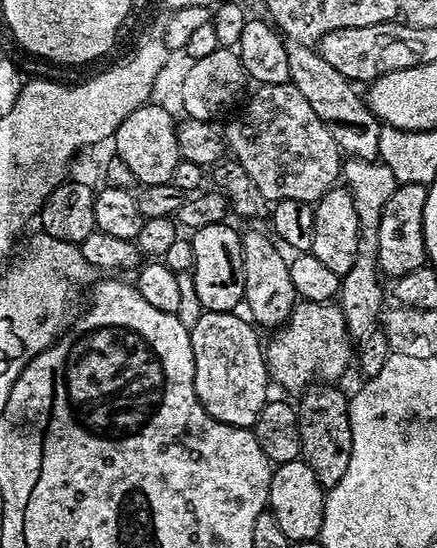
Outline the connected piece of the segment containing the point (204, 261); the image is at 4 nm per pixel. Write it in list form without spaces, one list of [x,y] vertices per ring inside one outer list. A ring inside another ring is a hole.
[[[225,221],[200,227],[189,239],[194,253],[193,274],[196,293],[203,311],[234,312],[243,305],[246,296],[242,234],[234,231]]]

